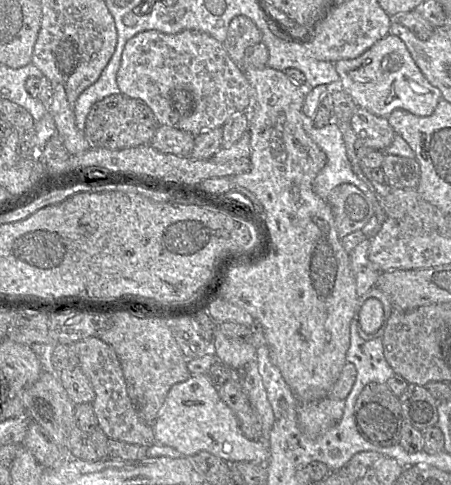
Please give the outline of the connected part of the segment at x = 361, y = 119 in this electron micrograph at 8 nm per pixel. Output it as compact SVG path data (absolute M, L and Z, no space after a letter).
M361 107L355 110L350 125L361 143L376 151L387 148L396 135L387 118L376 116Z

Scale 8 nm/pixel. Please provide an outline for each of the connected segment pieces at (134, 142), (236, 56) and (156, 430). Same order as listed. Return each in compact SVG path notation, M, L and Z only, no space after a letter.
M119 93L109 95L91 107L86 118L84 135L91 147L126 149L150 144L159 126L153 111L145 102Z
M235 16L229 23L223 42L229 57L242 70L267 66L268 49L254 22L246 16Z
M207 374L193 375L184 382L174 384L152 428L155 443L172 447L185 457L206 451L229 464L249 462L257 465L265 465L269 458L266 444L251 441L243 435L237 417L221 400Z

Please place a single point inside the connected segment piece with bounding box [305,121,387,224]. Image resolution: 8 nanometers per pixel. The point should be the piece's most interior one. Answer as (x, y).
(338, 170)

